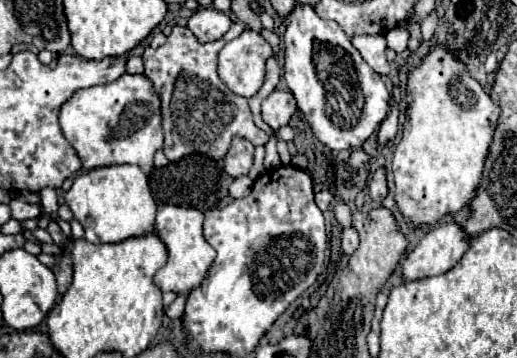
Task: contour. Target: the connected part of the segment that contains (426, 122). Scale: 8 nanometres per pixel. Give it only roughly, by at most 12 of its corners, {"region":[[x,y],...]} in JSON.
{"region":[[435,46],[409,74],[395,204],[469,208],[501,108]]}

